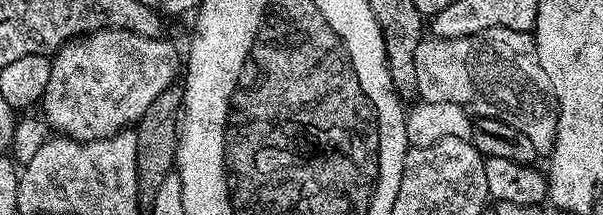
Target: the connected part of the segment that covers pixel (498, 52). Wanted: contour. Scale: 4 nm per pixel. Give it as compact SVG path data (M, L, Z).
M487 28L483 32L458 38L425 36L415 49L414 56L420 101L459 104L459 108L466 110L474 119L503 120L503 124L519 128L519 132L523 132L523 136L527 136L527 140L535 144L538 155L548 155L553 148L557 131L557 103L552 84L535 60L536 50L537 42L528 30Z

